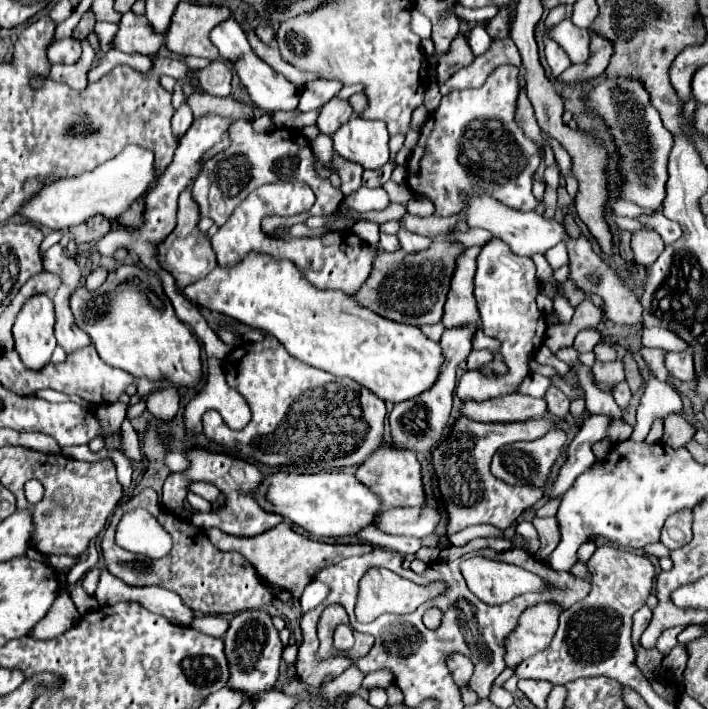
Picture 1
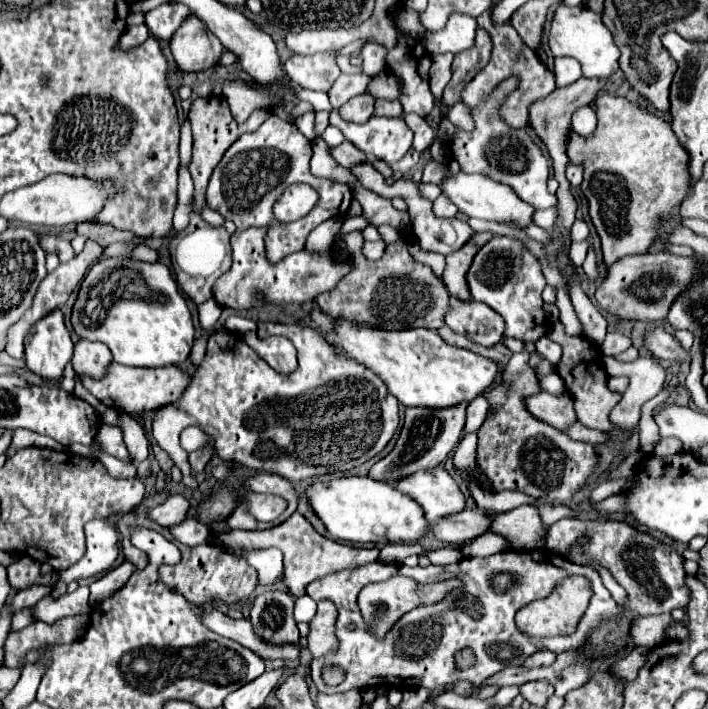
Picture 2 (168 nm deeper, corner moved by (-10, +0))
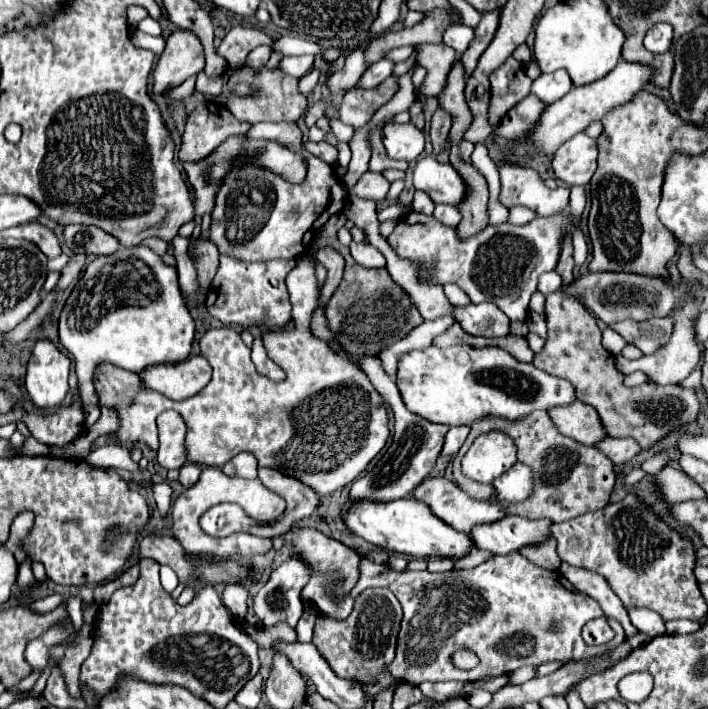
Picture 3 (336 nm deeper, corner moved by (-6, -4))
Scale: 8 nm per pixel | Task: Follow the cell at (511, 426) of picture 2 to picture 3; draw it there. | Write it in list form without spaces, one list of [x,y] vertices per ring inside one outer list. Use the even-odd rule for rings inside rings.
[[[532,412],[528,418],[520,422],[506,422],[500,418],[488,418],[480,420],[470,428],[470,434],[464,442],[464,446],[458,450],[453,464],[453,478],[456,484],[470,497],[477,500],[494,500],[494,487],[492,484],[482,484],[466,478],[461,471],[461,460],[478,434],[488,434],[492,430],[502,430],[508,434],[518,450],[518,460],[532,466],[534,470],[534,494],[522,502],[522,504],[506,504],[507,515],[518,515],[528,520],[540,520],[550,518],[554,522],[570,520],[578,514],[584,514],[586,510],[598,510],[604,508],[610,499],[612,488],[616,484],[614,464],[608,456],[604,456],[598,448],[584,446],[564,434],[560,434],[550,420],[546,412]]]

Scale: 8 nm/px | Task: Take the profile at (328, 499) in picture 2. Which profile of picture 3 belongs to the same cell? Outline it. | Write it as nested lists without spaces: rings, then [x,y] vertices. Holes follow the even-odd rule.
[[[400,498],[394,502],[356,502],[352,508],[342,510],[344,522],[350,526],[350,530],[364,538],[366,542],[386,548],[390,552],[406,554],[406,556],[416,556],[416,558],[450,558],[458,560],[466,556],[472,548],[474,542],[470,540],[468,534],[458,532],[450,528],[446,522],[438,520],[434,512],[422,504],[416,498]]]

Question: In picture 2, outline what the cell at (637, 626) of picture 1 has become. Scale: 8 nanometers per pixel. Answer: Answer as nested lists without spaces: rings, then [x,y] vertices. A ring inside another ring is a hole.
[[[638,646],[630,652],[630,656],[626,656],[626,660],[618,660],[618,664],[614,664],[614,668],[610,668],[610,674],[620,676],[624,680],[636,680],[640,668],[646,664],[646,654],[650,652],[650,646]]]

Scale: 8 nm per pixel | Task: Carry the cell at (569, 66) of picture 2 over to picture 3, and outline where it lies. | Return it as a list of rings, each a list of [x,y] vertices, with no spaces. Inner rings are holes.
[[[556,70],[550,74],[540,74],[532,82],[532,94],[536,94],[544,104],[552,104],[566,96],[572,88],[572,80],[566,70]]]

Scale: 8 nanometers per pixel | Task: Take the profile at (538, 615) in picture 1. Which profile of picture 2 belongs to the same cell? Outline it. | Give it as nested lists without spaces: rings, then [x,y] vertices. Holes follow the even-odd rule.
[[[550,650],[534,652],[534,656],[526,658],[524,666],[528,666],[528,668],[532,668],[532,666],[548,666],[548,664],[552,664],[552,662],[554,662],[554,658],[556,658],[556,654],[554,654],[554,652],[550,652]]]

